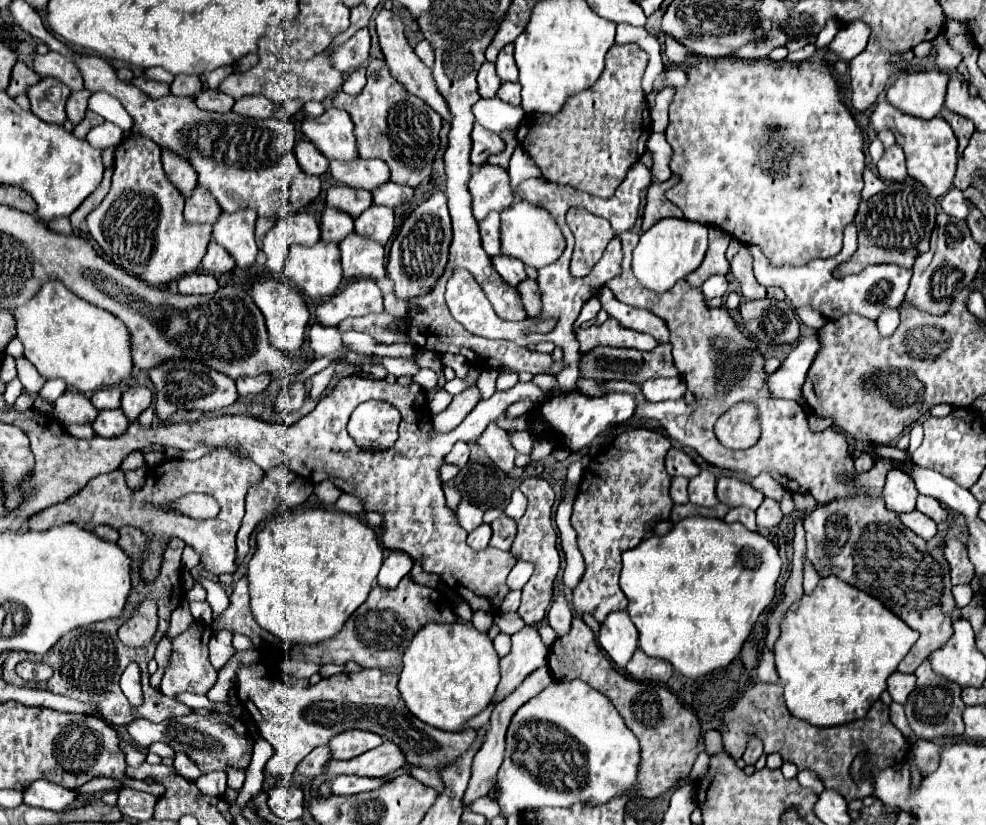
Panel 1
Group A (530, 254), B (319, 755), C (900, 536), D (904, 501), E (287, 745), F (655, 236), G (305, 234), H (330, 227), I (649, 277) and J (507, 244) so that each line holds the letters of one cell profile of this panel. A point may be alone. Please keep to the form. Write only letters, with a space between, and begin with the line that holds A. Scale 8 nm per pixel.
A J
B
C
D
E
F I
G
H

